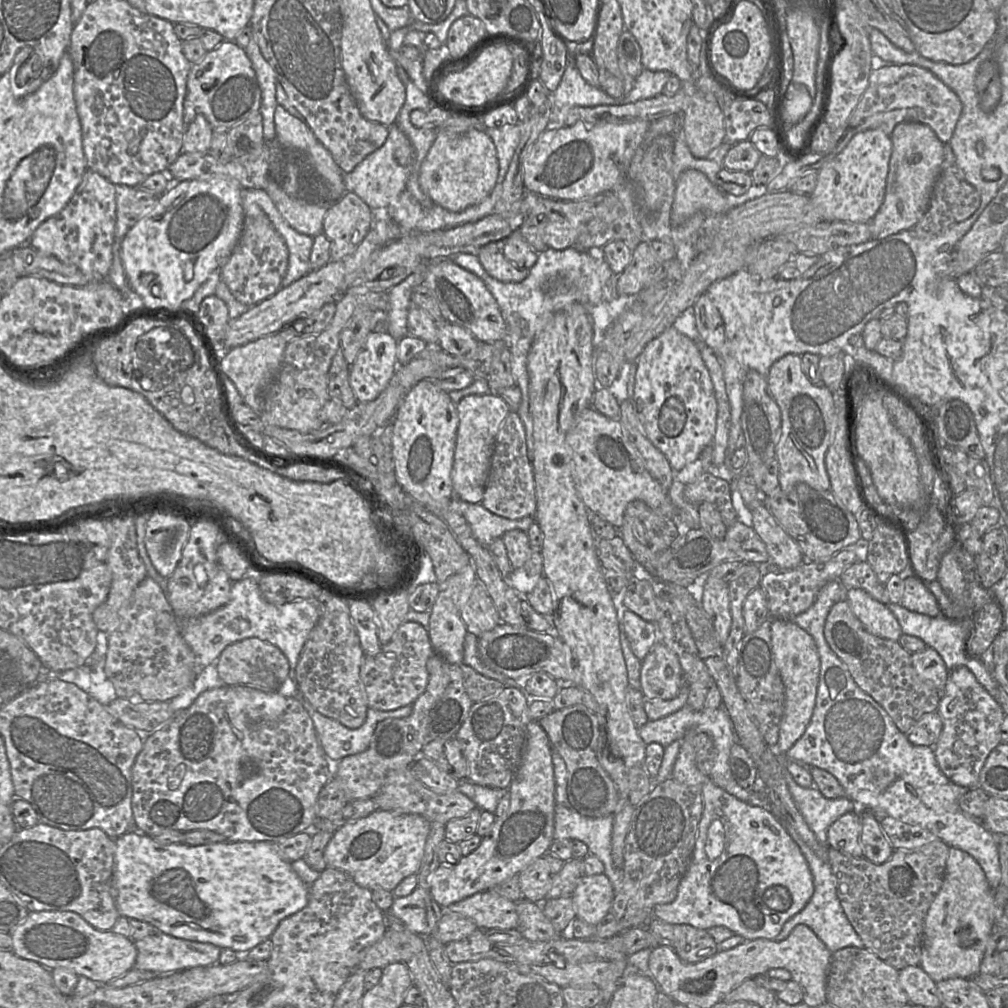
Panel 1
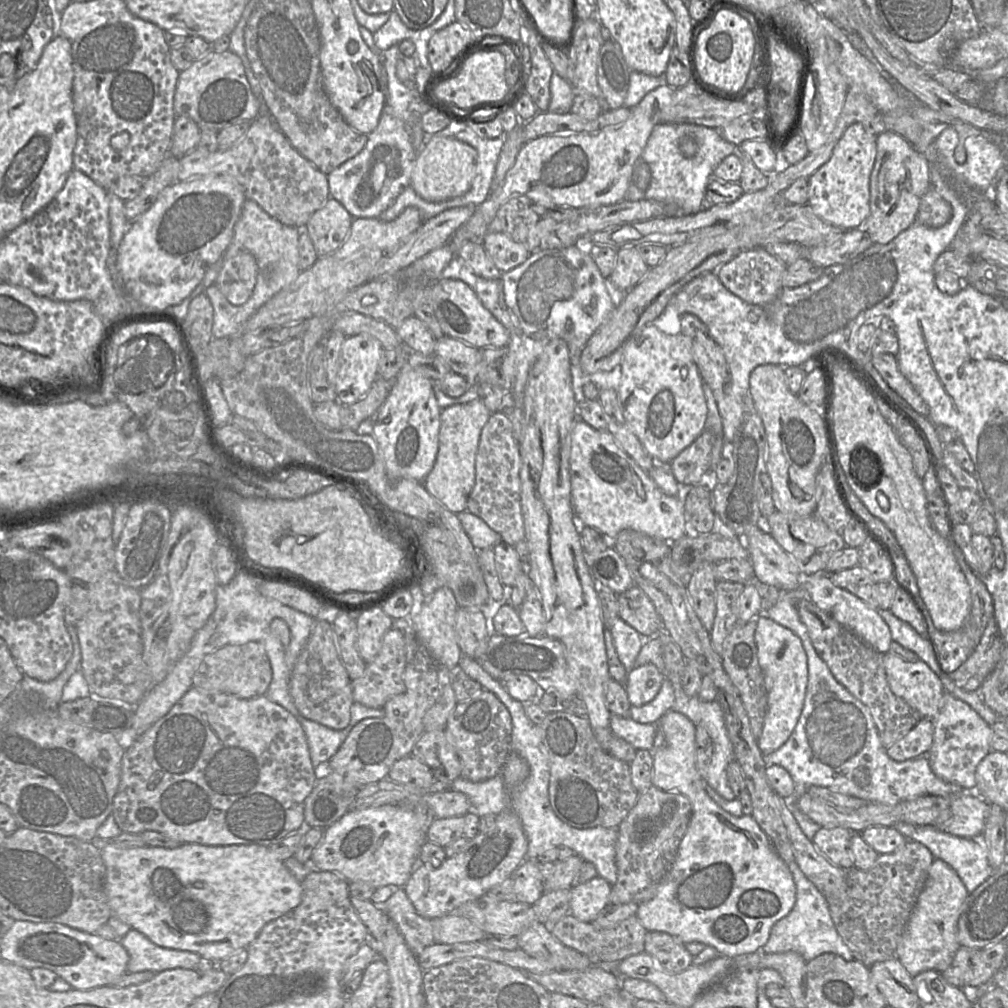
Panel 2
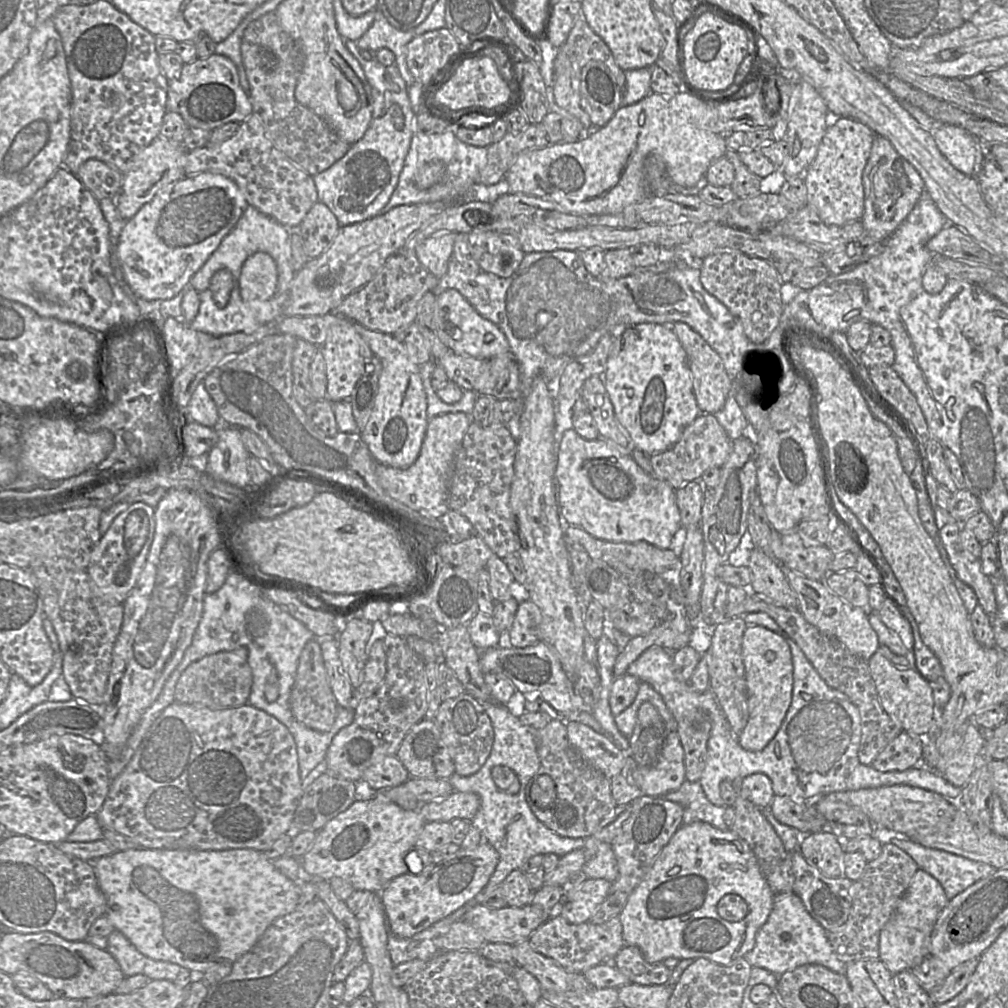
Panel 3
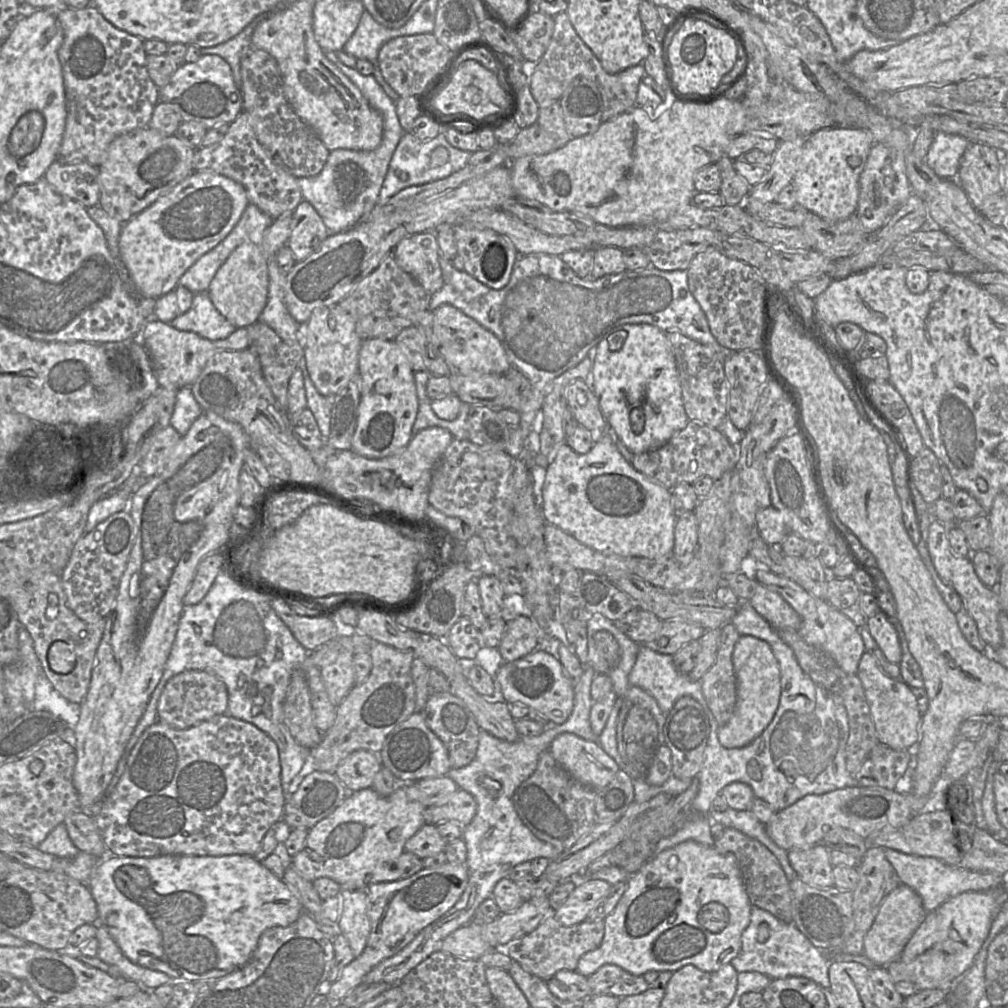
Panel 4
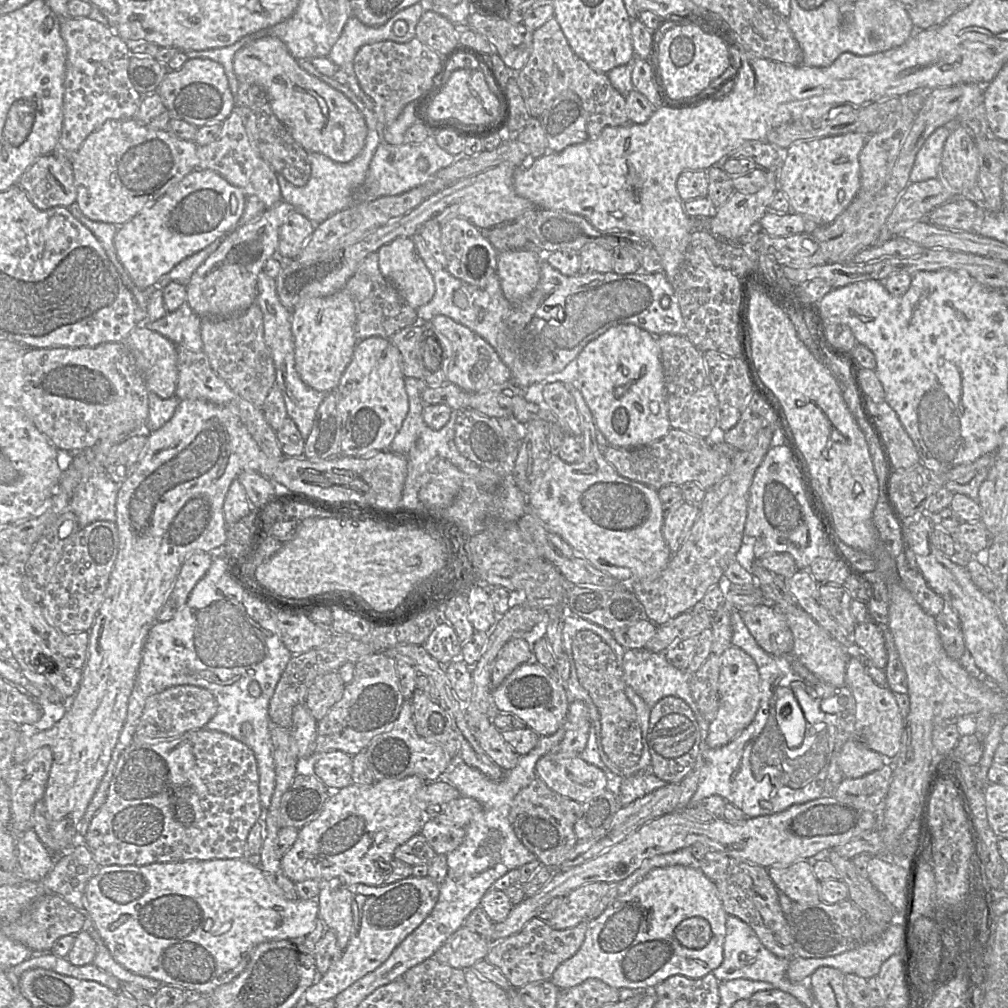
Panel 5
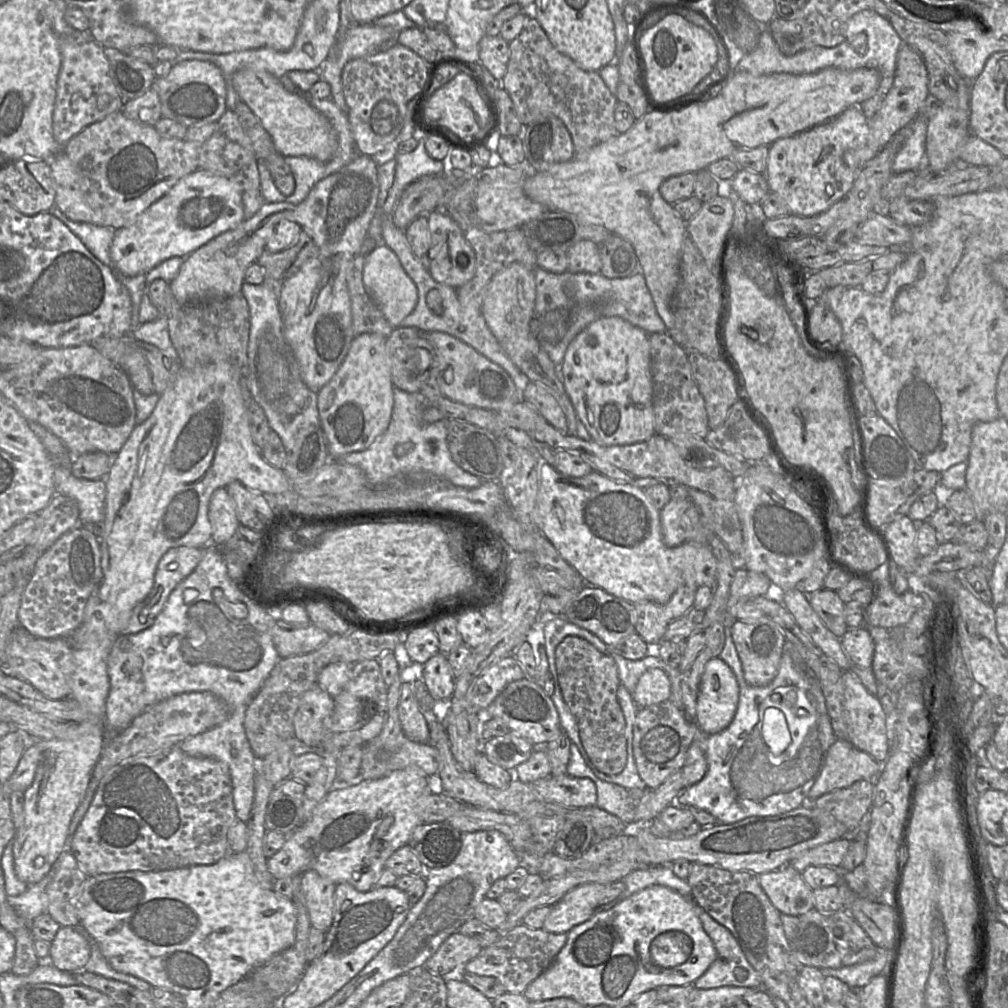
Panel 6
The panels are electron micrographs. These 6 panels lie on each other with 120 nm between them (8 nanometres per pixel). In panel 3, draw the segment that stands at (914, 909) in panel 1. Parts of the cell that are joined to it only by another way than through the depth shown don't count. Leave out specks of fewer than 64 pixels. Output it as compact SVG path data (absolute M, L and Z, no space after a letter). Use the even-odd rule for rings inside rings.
M885 843L881 854L868 862L864 873L851 888L853 906L848 921L828 934L828 940L838 958L844 963L879 958L880 932L890 919L901 897L919 870L912 857L898 846Z

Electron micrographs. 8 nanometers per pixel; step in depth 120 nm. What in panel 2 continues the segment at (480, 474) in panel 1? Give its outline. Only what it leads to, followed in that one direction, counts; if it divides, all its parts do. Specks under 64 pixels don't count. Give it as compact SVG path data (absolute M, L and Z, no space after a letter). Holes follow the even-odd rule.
M480 399L442 409L436 461L422 484L433 497L456 514L466 510L468 496L474 487L476 453L481 431L490 415Z

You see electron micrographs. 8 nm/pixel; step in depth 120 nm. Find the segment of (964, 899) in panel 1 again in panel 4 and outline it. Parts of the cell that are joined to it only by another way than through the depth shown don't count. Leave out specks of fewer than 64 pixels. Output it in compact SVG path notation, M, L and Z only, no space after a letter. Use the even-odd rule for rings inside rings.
M901 884L882 902L880 910L864 938L864 955L877 966L886 968L899 958L905 946L927 915L922 899L912 888Z

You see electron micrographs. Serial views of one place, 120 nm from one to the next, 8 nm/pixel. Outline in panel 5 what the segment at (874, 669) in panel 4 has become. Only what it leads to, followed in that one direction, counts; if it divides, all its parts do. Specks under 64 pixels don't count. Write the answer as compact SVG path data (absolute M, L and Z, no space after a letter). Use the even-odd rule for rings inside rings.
M850 658L848 662L845 685L851 689L855 700L854 738L871 750L892 759L900 750L905 728L904 718L901 716L895 693L888 687L877 685L857 658Z

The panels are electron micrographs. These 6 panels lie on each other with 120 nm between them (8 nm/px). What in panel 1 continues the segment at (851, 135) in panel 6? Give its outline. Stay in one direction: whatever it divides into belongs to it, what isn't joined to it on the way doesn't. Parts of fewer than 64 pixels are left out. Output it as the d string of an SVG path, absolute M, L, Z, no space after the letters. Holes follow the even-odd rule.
M867 130L853 136L847 146L817 173L817 185L808 197L822 221L869 224L883 204L893 144L889 134Z

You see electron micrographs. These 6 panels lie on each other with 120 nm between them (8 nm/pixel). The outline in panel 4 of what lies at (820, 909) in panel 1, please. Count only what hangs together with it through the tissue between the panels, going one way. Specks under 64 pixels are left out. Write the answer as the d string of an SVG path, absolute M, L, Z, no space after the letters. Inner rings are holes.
M753 907L750 923L741 937L741 950L730 964L737 972L757 971L772 980L790 976L809 978L824 988L829 987L829 967L833 961L815 947L793 922L784 922L772 913Z

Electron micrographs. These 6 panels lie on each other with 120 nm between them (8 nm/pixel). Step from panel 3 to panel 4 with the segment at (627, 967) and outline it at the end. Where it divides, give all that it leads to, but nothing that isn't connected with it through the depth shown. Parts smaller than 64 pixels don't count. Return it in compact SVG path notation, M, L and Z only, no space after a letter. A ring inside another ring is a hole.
M606 964L588 977L589 997L608 994L623 998L645 992L650 984L644 975L633 975L614 964Z

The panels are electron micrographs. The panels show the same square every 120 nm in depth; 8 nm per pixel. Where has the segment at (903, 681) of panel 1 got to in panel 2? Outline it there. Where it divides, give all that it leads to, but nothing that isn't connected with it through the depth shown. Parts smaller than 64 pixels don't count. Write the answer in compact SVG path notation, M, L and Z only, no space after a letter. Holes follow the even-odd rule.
M810 599L799 601L797 610L801 621L807 627L814 649L836 680L870 709L883 745L889 748L907 735L922 720L922 716L891 690L884 665L884 654L846 629Z

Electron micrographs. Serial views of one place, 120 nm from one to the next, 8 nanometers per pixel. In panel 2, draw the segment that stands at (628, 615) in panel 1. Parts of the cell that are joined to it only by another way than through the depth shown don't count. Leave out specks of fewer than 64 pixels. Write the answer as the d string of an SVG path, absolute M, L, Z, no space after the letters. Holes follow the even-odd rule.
M619 616L606 629L612 635L618 659L629 672L634 668L636 658L649 637L640 634Z

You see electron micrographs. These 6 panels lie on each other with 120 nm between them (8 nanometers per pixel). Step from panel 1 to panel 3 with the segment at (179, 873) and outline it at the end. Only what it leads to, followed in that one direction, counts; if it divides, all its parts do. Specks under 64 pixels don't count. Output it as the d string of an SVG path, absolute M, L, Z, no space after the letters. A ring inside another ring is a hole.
M129 849L115 851L96 860L94 869L101 891L106 898L106 916L144 956L164 962L177 964L195 975L203 975L211 968L225 963L234 963L250 951L266 929L281 916L293 912L299 901L299 887L283 875L268 859L263 851L254 849L231 849L221 851L202 851L189 849Z

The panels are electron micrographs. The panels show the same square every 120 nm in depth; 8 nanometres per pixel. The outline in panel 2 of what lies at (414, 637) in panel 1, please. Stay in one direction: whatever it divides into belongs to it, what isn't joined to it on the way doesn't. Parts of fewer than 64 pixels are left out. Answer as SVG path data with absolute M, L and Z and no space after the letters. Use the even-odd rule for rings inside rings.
M392 626L384 635L382 647L376 657L367 665L363 675L352 682L355 702L371 708L383 708L390 698L403 693L406 689L403 680L406 663L406 634Z

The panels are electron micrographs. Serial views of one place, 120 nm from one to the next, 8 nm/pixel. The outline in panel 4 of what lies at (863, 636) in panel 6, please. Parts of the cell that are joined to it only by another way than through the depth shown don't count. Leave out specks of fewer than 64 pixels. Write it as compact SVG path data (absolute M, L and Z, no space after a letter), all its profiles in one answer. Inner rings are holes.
M879 608L873 616L868 618L866 627L886 659L899 664L902 658L902 649L897 630L890 620L889 615Z

